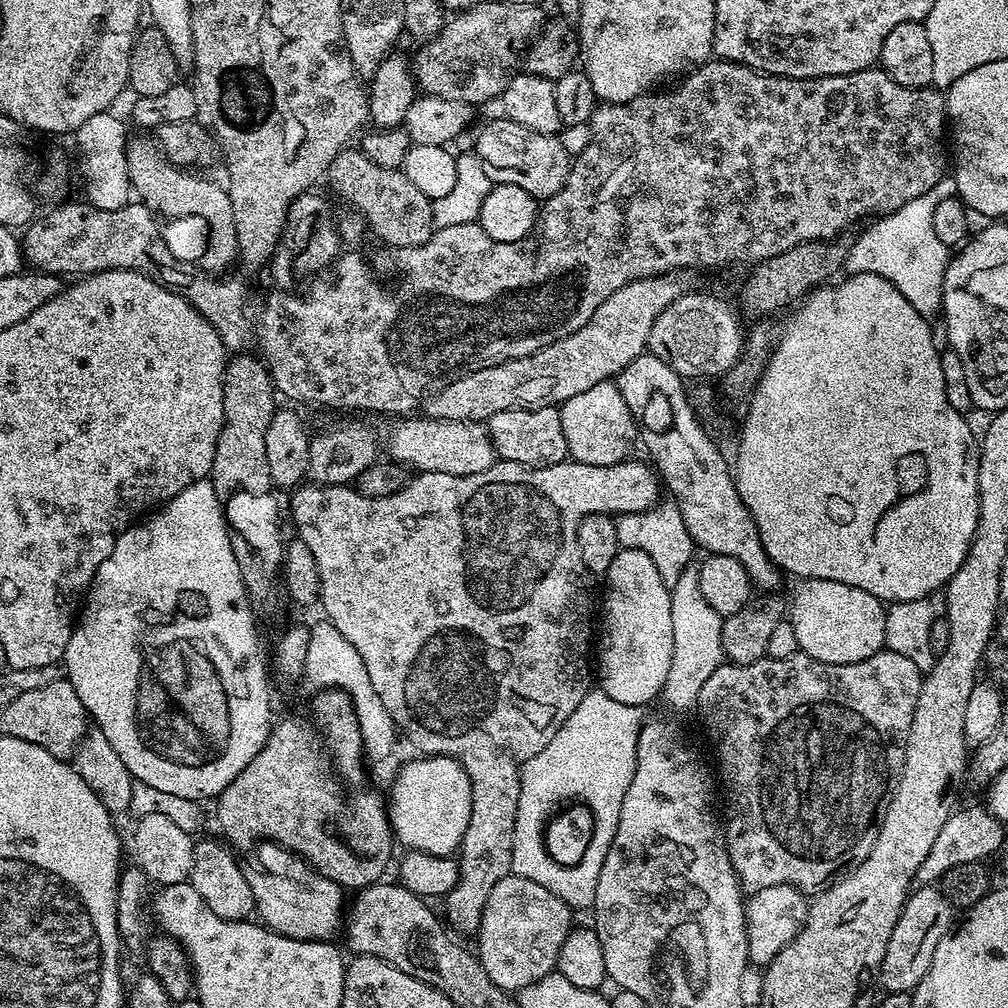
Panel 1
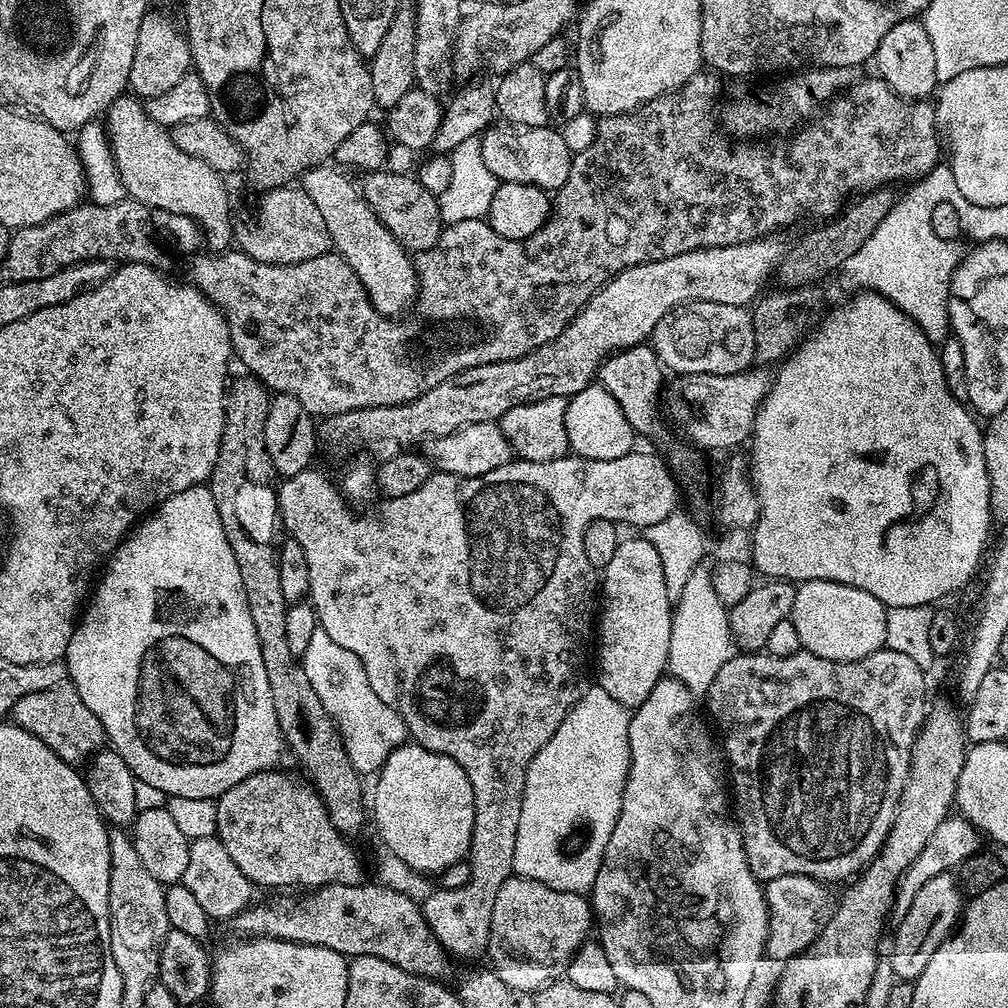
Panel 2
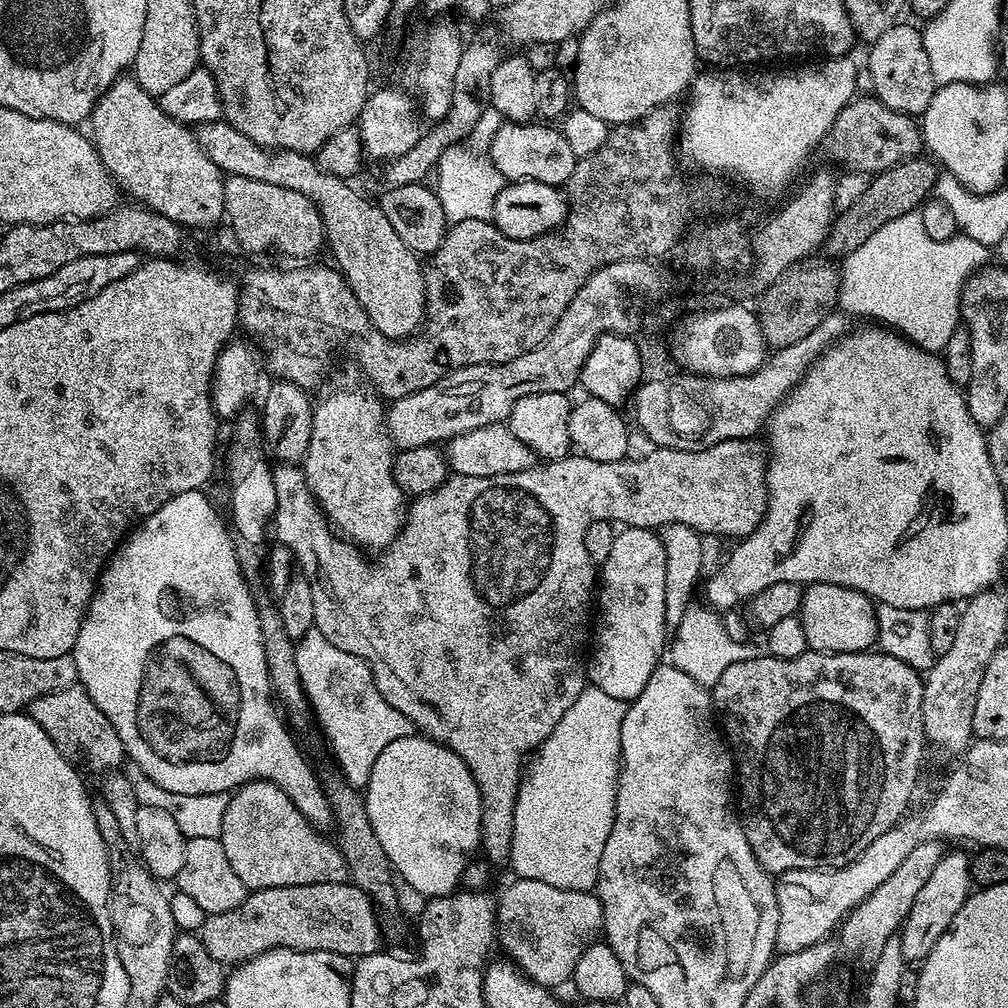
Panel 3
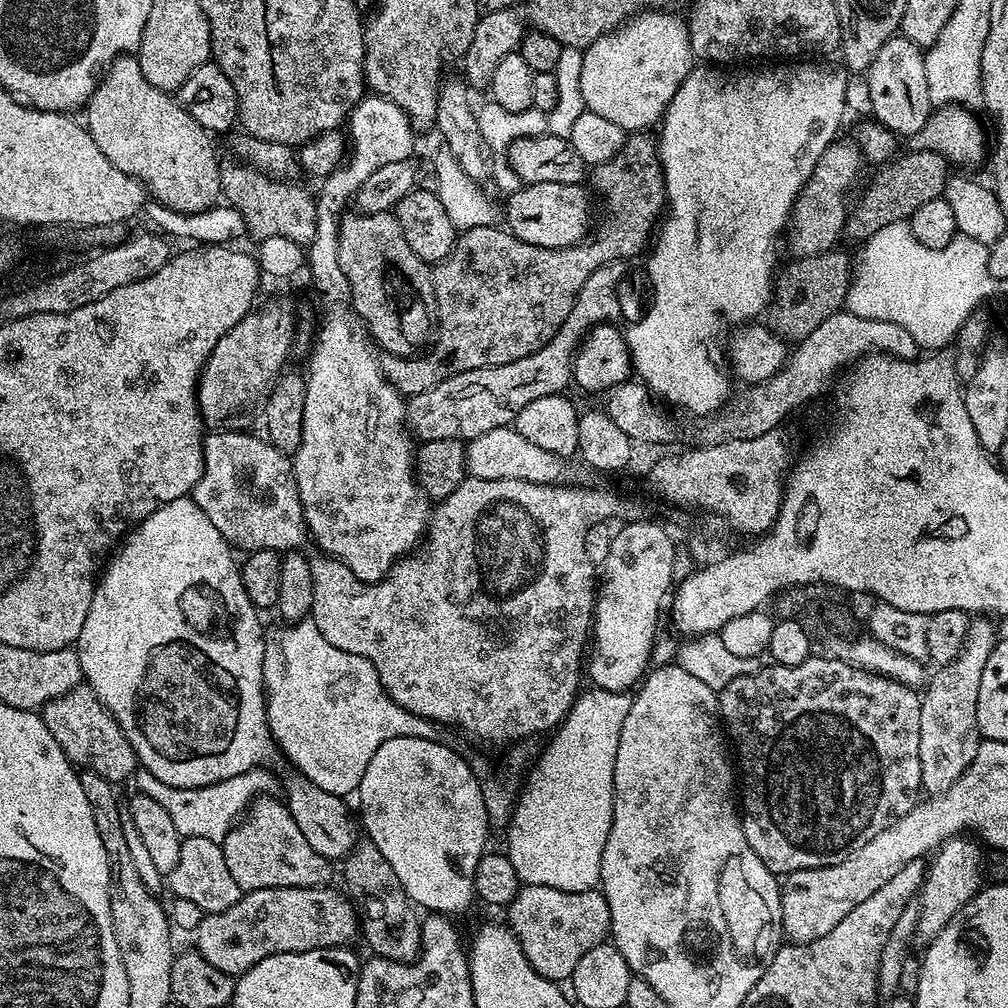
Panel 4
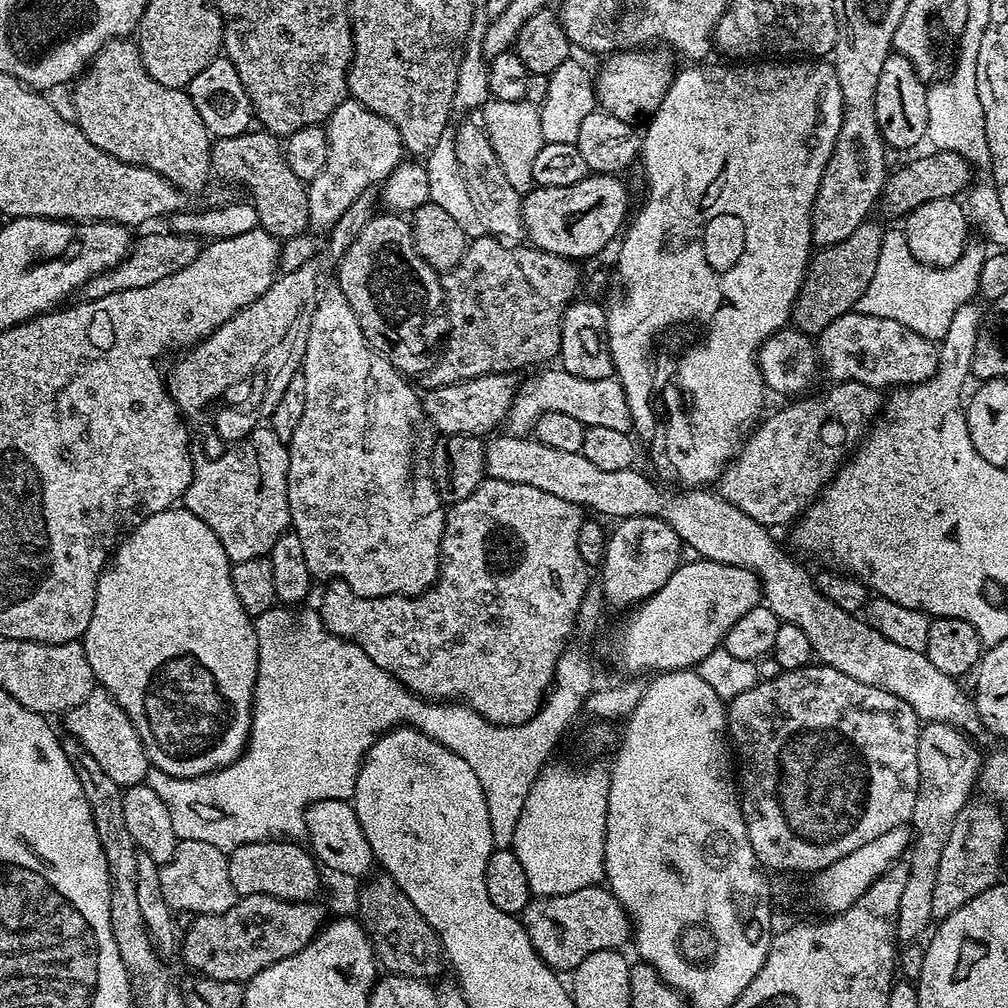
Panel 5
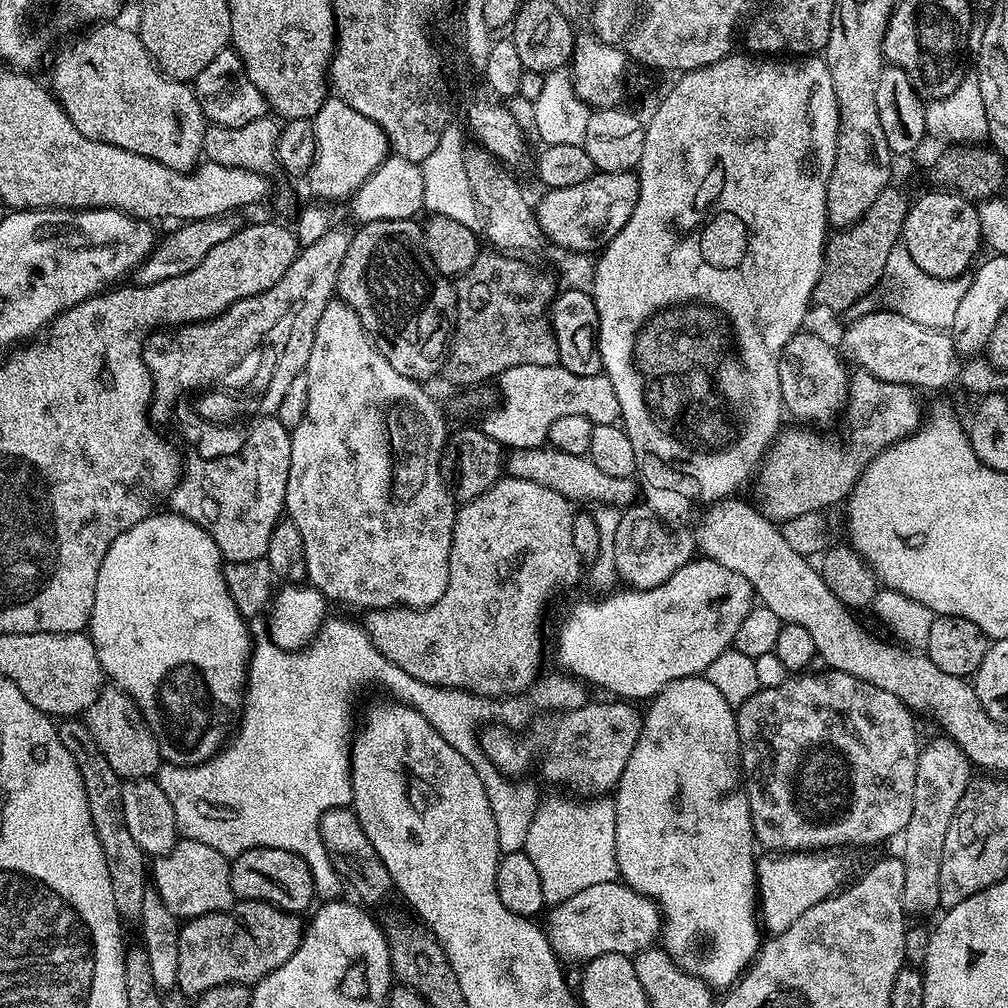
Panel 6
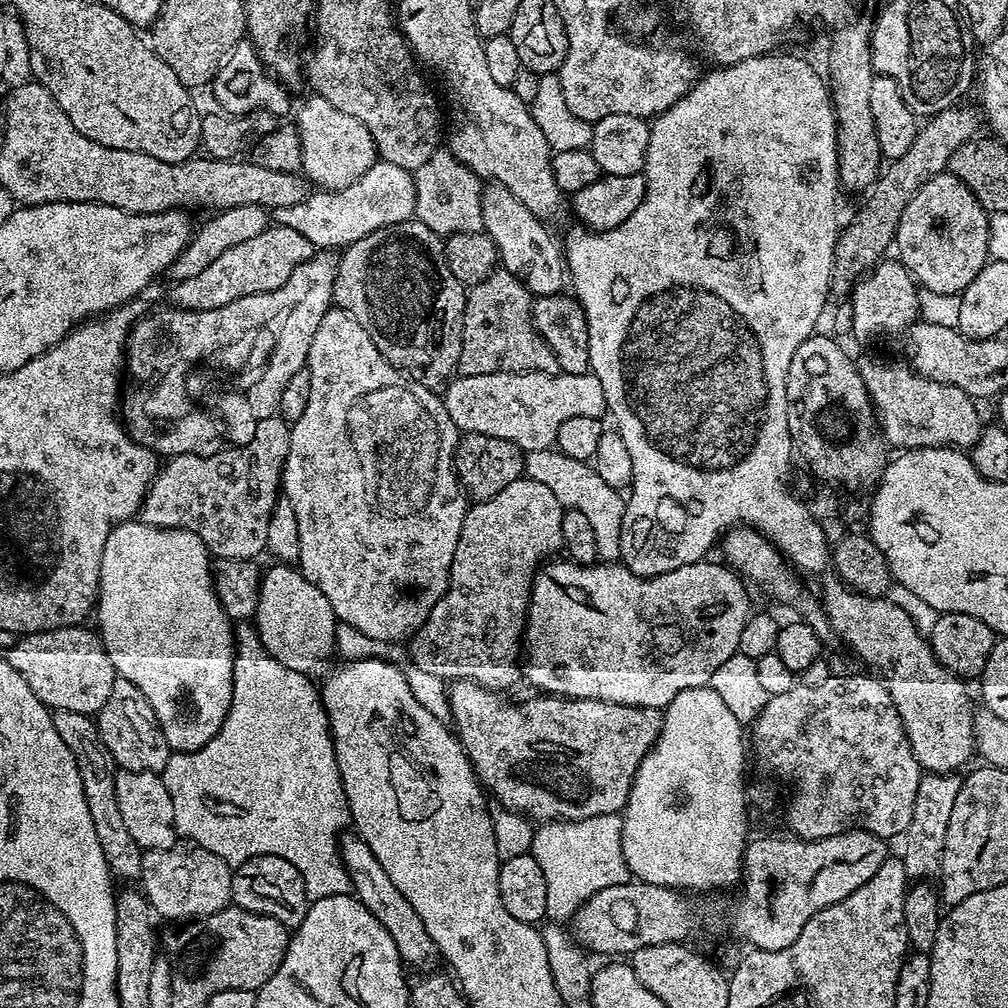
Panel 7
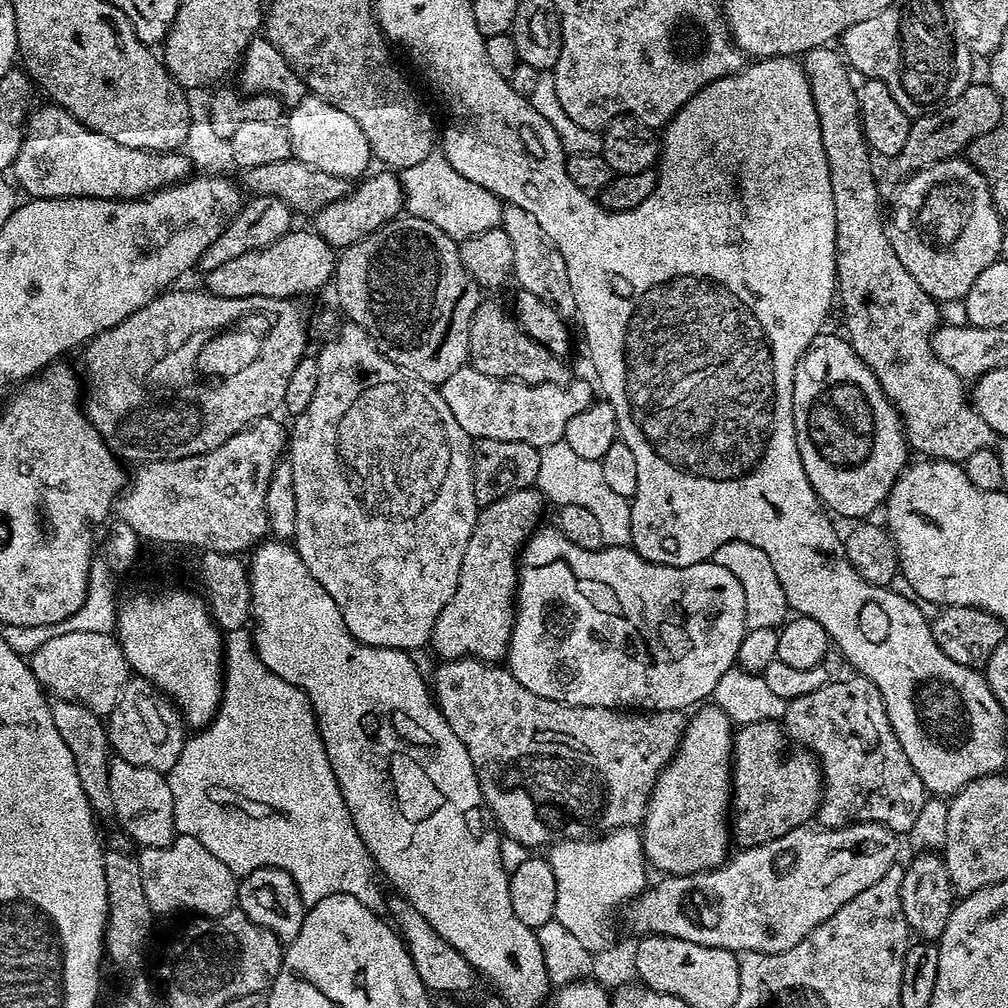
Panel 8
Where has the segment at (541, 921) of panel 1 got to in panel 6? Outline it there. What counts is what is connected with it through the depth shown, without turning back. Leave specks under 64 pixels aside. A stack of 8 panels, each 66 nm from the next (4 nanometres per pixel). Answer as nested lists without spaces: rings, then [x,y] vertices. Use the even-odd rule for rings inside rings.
[[[619,879],[598,882],[598,886],[581,890],[579,894],[574,894],[574,898],[555,905],[547,916],[548,941],[557,957],[564,962],[587,962],[602,954],[633,957],[637,952],[653,947],[662,932],[659,904],[648,896],[638,894],[630,885]]]

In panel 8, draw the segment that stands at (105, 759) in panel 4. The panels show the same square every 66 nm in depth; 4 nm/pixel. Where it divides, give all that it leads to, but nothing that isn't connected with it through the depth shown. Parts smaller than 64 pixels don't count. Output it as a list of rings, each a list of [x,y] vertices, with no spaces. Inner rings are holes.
[[[137,675],[126,682],[114,710],[106,717],[106,727],[111,751],[119,759],[165,774],[178,762],[186,739],[184,717],[176,711],[175,703],[150,681]]]

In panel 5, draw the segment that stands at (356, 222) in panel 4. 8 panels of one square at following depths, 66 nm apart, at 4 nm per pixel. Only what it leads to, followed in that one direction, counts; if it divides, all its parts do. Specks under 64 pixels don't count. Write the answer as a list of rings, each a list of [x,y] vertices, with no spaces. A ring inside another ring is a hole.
[[[373,215],[338,262],[338,287],[354,310],[373,350],[385,356],[402,374],[423,374],[436,365],[448,334],[441,273],[418,254],[411,223],[403,215]]]

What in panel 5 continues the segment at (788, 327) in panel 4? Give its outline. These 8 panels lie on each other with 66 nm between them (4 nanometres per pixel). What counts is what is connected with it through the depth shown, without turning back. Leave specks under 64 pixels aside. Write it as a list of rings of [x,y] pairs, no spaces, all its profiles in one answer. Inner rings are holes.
[[[866,222],[850,234],[850,238],[842,238],[842,242],[834,242],[829,248],[820,248],[808,261],[808,271],[804,273],[804,285],[796,296],[796,304],[792,308],[791,323],[805,334],[818,334],[834,318],[853,311],[862,298],[866,286],[870,286],[870,278],[874,276],[874,266],[878,262],[878,250],[882,248],[885,229],[873,222]]]

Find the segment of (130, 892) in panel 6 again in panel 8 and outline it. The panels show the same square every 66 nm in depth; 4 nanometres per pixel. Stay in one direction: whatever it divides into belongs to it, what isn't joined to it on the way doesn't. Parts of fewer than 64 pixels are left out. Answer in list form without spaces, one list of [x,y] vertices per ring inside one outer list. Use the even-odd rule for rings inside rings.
[[[56,698],[51,701],[51,706],[54,727],[58,730],[58,734],[62,734],[62,742],[66,742],[66,746],[70,746],[74,754],[74,766],[78,766],[82,794],[86,794],[97,817],[111,817],[114,813],[114,798],[110,798],[110,770],[108,769],[110,745],[105,721],[74,700]]]

